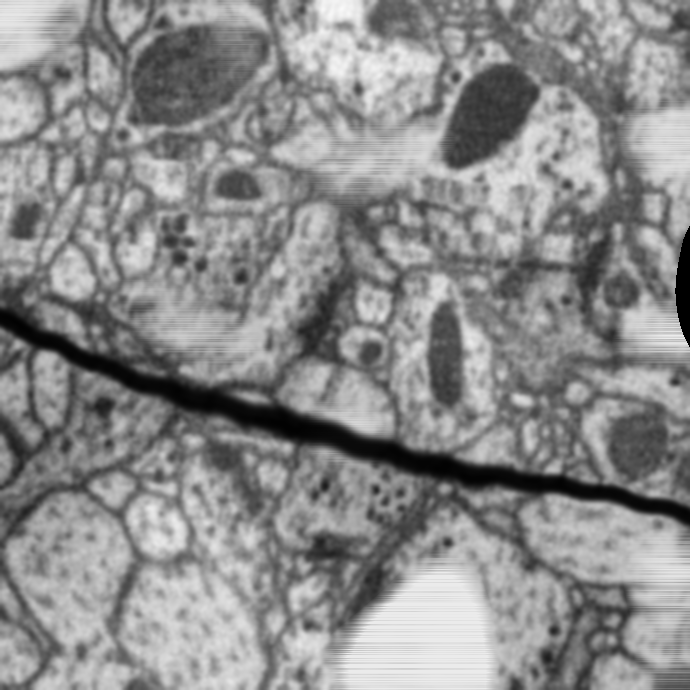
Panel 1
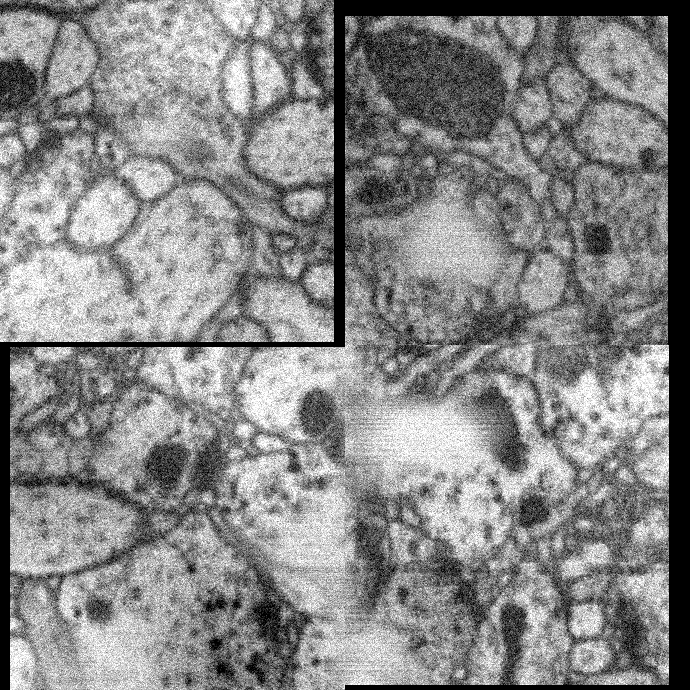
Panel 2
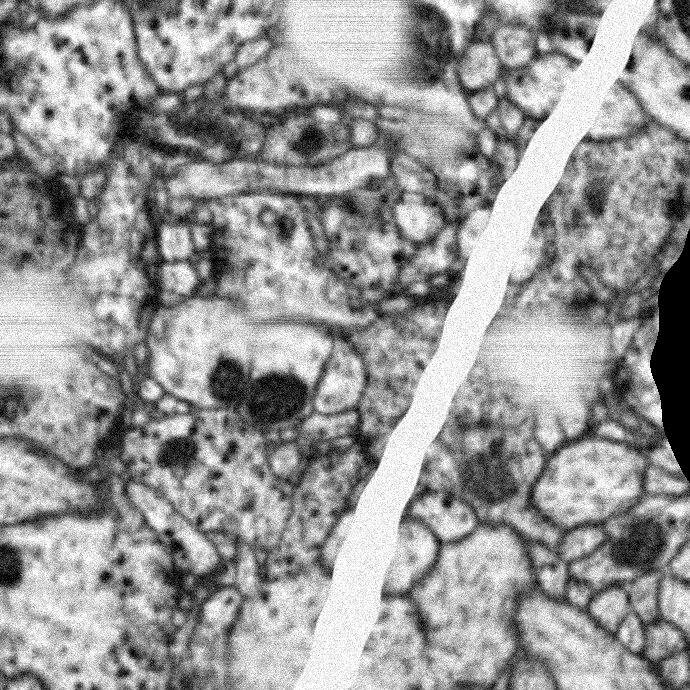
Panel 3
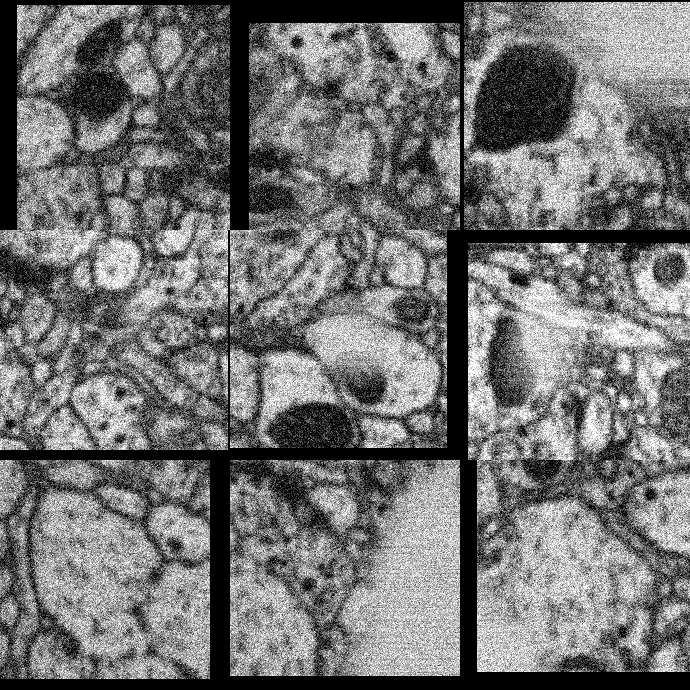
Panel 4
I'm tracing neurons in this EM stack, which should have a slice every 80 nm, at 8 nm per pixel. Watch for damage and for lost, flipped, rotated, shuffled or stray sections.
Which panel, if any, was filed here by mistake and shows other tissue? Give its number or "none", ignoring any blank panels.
none

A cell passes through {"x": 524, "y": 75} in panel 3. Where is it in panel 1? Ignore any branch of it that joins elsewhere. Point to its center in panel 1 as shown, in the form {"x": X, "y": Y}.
{"x": 0, "y": 109}

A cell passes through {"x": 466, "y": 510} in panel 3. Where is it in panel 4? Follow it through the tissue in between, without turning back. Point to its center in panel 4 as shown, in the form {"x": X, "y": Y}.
{"x": 123, "y": 500}

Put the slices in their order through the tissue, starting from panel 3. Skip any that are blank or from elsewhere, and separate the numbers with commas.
3, 2, 1, 4

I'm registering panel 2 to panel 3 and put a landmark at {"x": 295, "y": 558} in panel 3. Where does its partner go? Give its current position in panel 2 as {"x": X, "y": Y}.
{"x": 28, "y": 242}

